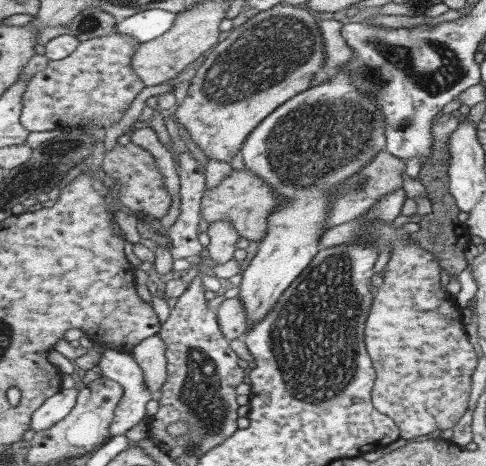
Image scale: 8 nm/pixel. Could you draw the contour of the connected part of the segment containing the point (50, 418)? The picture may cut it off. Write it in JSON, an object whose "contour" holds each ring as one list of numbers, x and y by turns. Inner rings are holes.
{"contour":[[75,384,72,388,61,388,54,396,46,399,34,412,30,422,30,429,35,432,48,429,56,422,62,420,76,404,78,393,84,387,83,384]]}

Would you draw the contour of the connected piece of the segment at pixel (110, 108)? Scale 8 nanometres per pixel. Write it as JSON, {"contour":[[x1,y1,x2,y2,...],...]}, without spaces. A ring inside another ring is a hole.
{"contour":[[113,31,106,36,79,41,74,52,67,57,48,61,46,67,34,74,25,87,21,99,23,108,20,123,30,132,46,132,46,130,61,128,75,129,78,125,85,125,96,130,107,129,118,124,133,100,145,88,145,82,142,82,132,67,132,56,140,45,136,37]]}

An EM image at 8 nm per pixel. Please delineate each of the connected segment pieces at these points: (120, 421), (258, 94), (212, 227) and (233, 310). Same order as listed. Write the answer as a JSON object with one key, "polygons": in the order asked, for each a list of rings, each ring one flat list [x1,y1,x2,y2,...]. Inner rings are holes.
{"polygons":[[[110,348,102,354,97,365,102,375,118,382,124,390,114,410,110,436,125,434,147,417,146,403,152,400,152,392,146,389,144,371,131,352,119,352]],[[280,2,278,6,248,19,244,24,234,27,220,42,212,48,212,52,196,72,188,88,188,95,178,106,174,116,177,122,192,136,194,144,202,150,207,159,218,162,232,162,241,152,250,132,260,125,272,112,276,111,287,100,310,88,310,81,324,66,324,38,319,29,319,20,308,8,293,7]],[[229,218,209,224,207,234,210,237,210,243,204,249,204,254,213,265,229,261,236,252,235,244,241,236,238,231,234,231,232,226,233,223]],[[240,297,225,299,216,308,216,320,221,334,229,341,241,338,248,328,248,319,244,311,244,303]]]}

